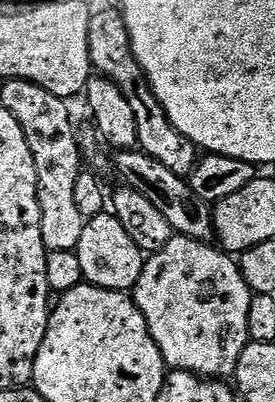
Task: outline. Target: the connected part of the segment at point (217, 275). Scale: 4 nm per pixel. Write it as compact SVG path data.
M180 236L173 237L162 250L156 250L146 257L143 272L131 291L132 300L147 320L147 328L166 367L218 380L236 375L239 356L251 341L247 312L251 308L253 296L253 291L243 280L240 265L226 251L207 242Z

